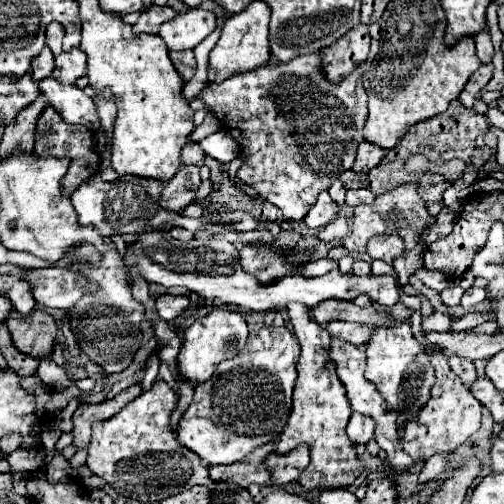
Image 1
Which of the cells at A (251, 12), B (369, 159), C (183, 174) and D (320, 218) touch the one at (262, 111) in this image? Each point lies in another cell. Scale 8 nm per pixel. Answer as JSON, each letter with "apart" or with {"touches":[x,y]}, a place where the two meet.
{"A":{"touches":[240,72]},"B":{"touches":[356,153]},"C":"apart","D":{"touches":[314,202]}}

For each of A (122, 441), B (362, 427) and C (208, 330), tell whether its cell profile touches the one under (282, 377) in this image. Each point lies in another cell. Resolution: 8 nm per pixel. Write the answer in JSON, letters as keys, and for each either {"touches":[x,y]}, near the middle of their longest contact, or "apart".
{"A":{"touches":[190,450]},"B":"apart","C":{"touches":[224,359]}}

